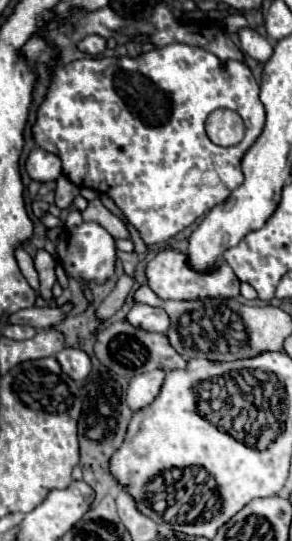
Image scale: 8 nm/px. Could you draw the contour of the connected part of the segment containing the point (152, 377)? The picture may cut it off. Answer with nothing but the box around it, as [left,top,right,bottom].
[127,370,165,410]

